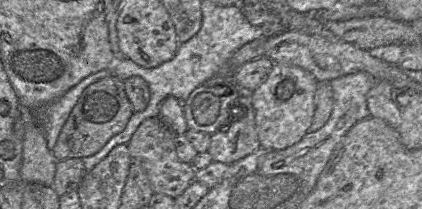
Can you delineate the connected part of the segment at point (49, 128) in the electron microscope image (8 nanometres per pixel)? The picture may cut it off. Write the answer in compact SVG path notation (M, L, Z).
M112 66L85 77L60 98L38 111L38 123L44 130L47 147L51 151L57 142L62 127L67 121L82 92L90 84L108 76L114 76L112 74Z

